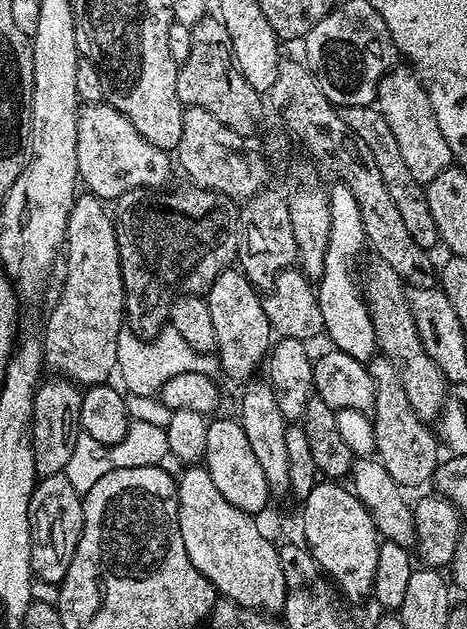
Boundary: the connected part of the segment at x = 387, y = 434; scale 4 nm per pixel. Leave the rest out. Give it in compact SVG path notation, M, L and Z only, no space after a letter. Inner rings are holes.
M377 353L368 360L370 377L374 381L374 405L370 418L374 425L376 438L376 455L379 462L385 467L390 477L401 488L416 487L419 483L429 482L434 468L437 466L436 447L438 439L427 422L414 413L410 400L406 398L406 389L402 389L402 381L398 377L398 369L390 365L390 361Z

